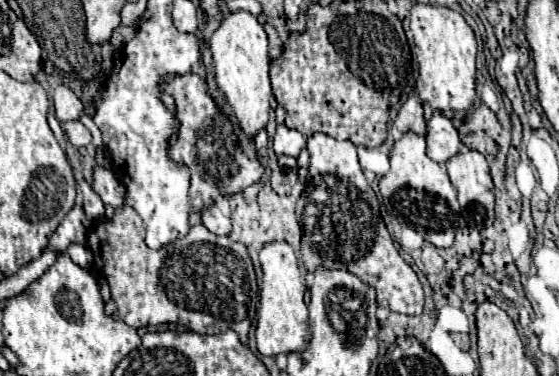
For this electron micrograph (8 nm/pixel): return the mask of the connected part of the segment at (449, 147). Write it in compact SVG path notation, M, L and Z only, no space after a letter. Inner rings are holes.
M433 113L427 121L427 155L443 165L449 157L459 153L459 149L461 141L453 123L443 113Z

